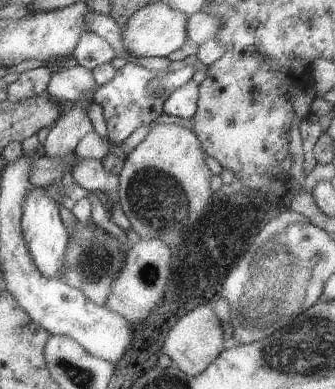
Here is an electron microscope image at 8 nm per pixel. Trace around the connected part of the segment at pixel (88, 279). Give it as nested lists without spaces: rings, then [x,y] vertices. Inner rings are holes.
[[[92,220],[78,221],[71,236],[71,244],[68,246],[63,281],[68,286],[81,290],[92,302],[105,306],[112,294],[112,286],[121,276],[127,260],[128,255],[121,251],[120,243],[115,236],[107,233]]]

